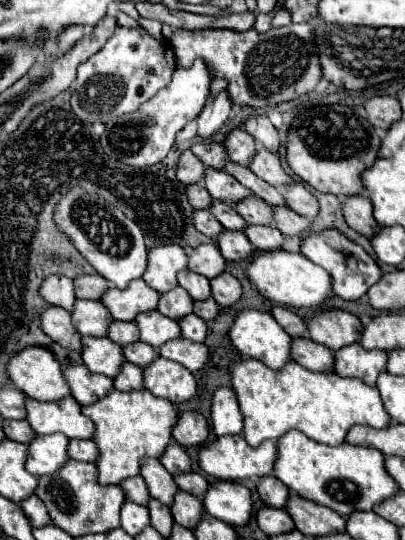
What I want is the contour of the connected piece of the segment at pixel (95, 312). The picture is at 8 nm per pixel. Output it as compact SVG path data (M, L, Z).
M77 299L73 303L71 321L73 321L73 327L81 335L103 337L105 335L105 325L109 325L109 321L113 321L113 319L109 317L109 311L101 305L101 301Z

